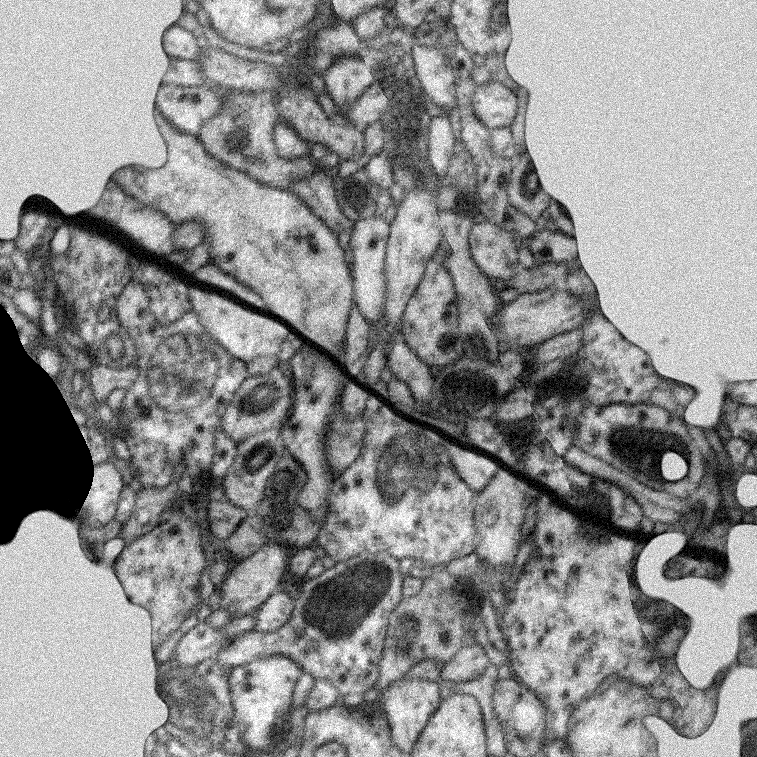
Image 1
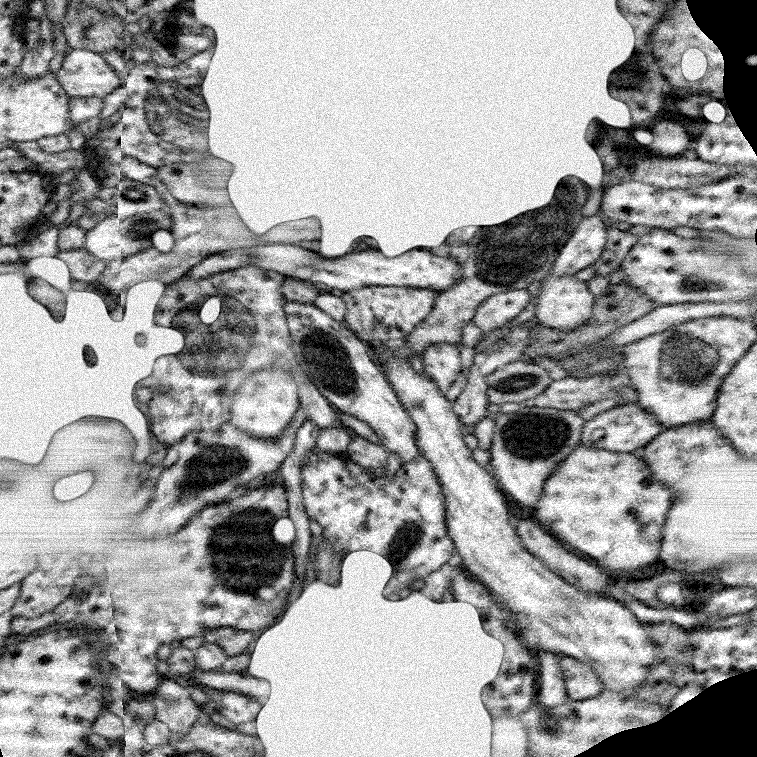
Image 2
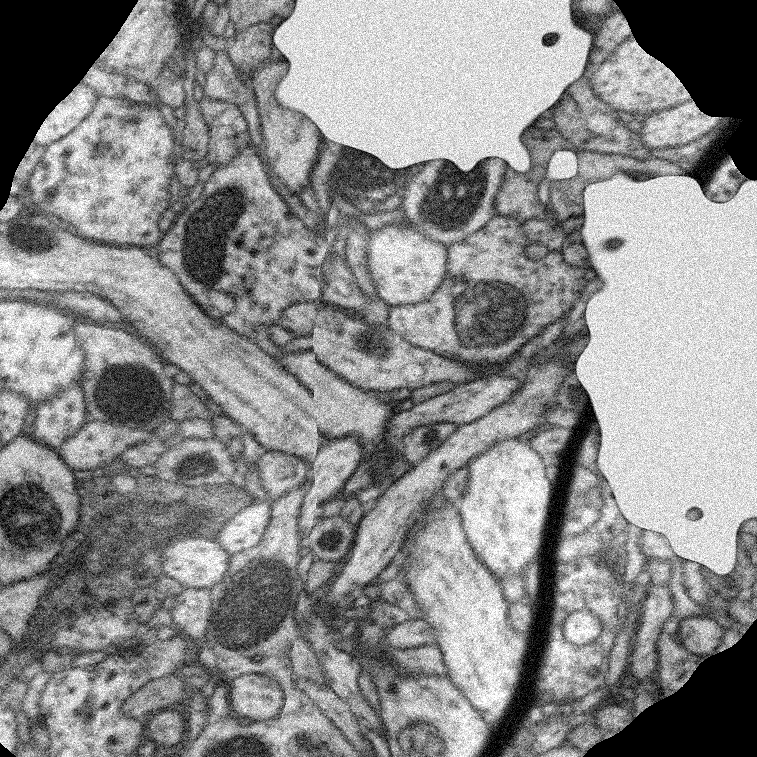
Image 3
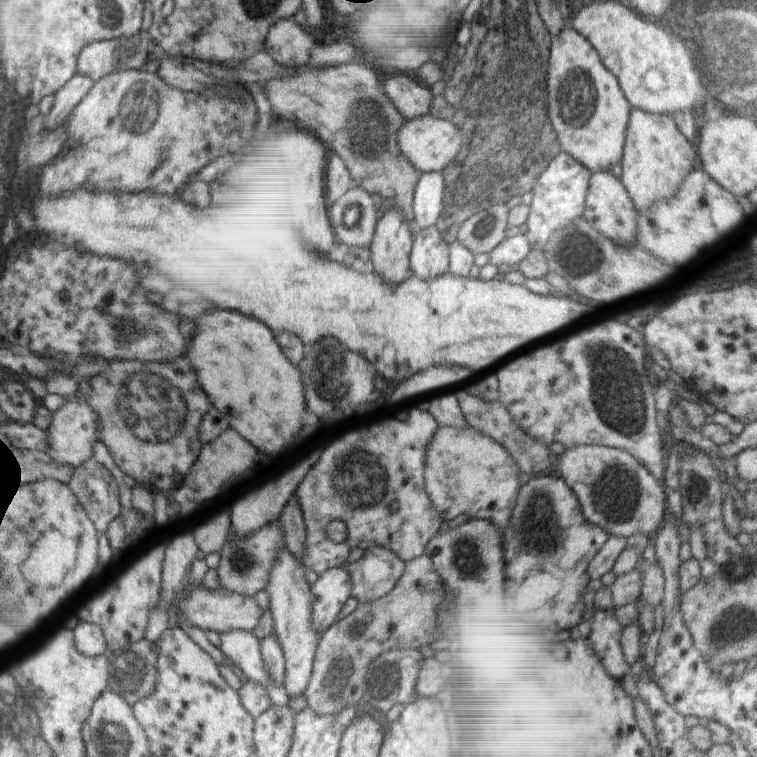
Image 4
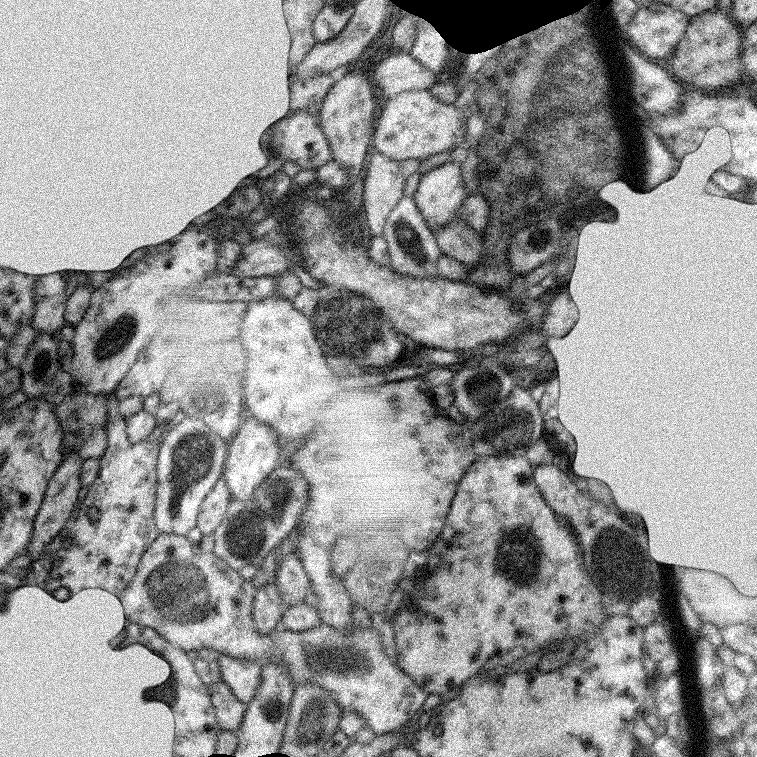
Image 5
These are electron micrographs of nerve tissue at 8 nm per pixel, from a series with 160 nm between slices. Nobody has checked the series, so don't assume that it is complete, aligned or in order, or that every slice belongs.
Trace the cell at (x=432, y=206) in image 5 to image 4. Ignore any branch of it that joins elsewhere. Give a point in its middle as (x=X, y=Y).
(x=391, y=248)

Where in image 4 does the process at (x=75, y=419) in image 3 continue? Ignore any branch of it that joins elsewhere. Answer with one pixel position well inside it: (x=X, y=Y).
(x=610, y=210)

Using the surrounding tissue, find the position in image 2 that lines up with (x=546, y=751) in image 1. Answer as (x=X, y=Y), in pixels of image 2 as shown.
(x=10, y=630)

